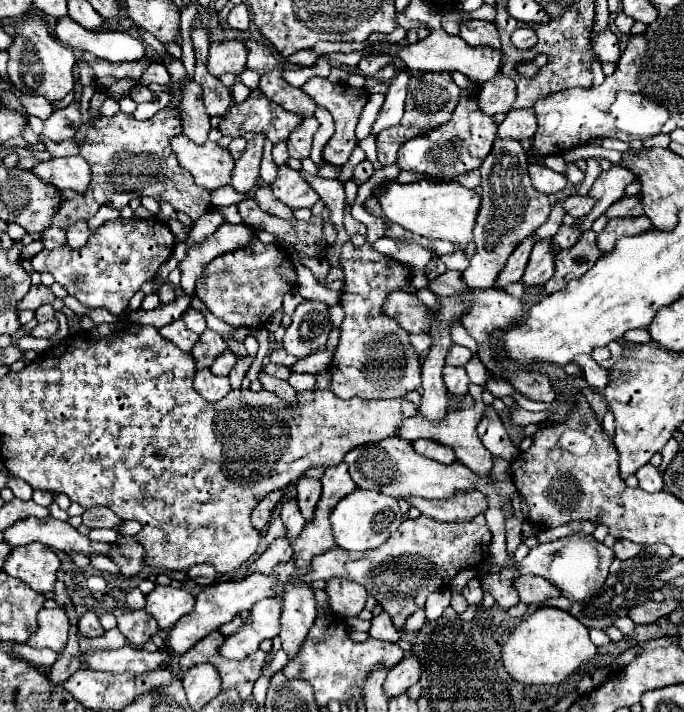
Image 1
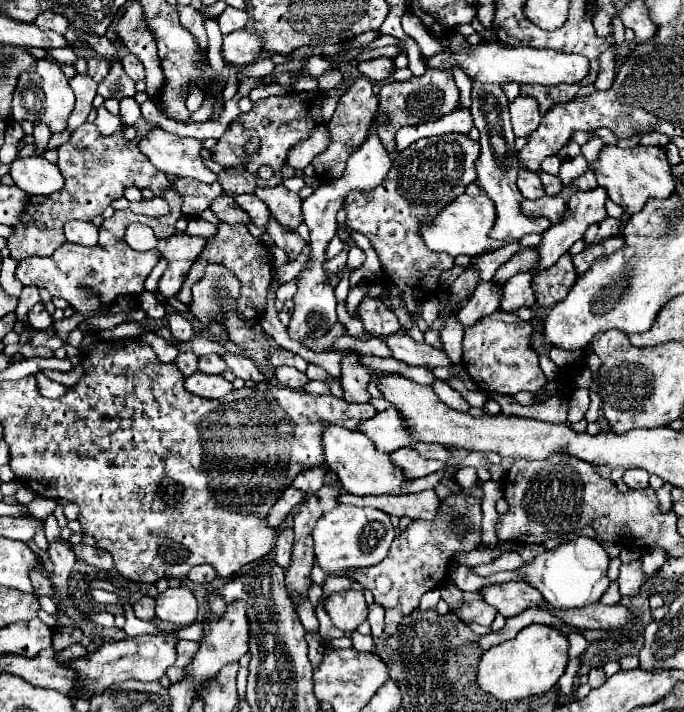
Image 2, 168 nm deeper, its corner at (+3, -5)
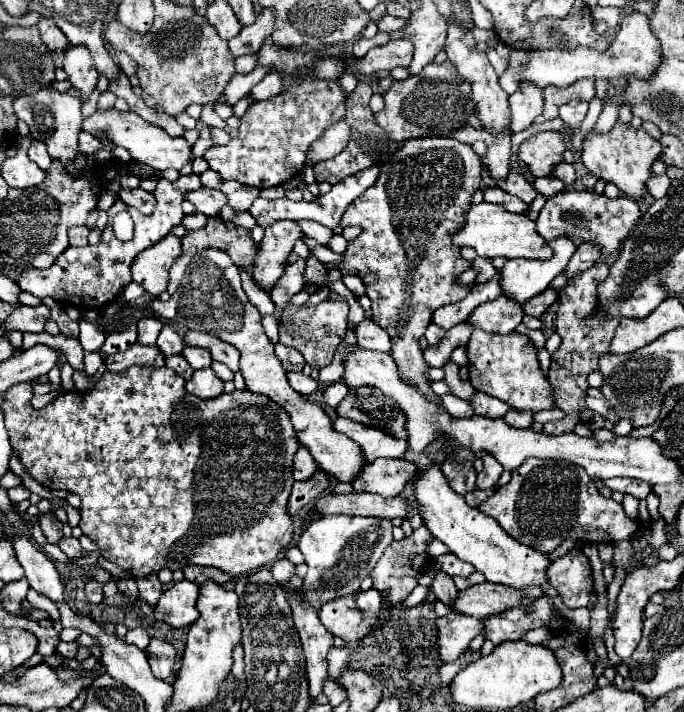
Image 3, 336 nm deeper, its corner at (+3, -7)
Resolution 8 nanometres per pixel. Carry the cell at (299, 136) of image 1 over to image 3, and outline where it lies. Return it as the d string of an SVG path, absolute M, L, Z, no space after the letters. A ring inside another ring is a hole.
M340 120L332 124L310 148L308 148L308 164L316 164L320 160L328 160L344 150L350 138L350 126Z

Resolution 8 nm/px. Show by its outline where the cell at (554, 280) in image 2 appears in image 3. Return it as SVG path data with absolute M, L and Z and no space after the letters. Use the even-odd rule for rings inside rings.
M548 288L548 290L536 294L536 298L530 298L530 300L524 304L524 312L526 312L528 316L540 318L542 312L544 312L548 306L552 306L556 300L558 300L556 290L554 290L554 288Z

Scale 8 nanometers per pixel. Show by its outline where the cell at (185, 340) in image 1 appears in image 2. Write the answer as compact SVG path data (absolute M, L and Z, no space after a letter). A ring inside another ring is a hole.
M152 332L142 334L142 336L140 336L140 340L142 340L142 342L146 342L146 344L150 344L150 346L152 346L152 350L156 352L158 360L160 360L160 362L164 362L164 364L174 362L174 358L180 354L180 352L178 352L178 348L176 348L174 344L170 344L170 342L166 342L166 340L162 340L160 336L156 336L156 334L152 334Z

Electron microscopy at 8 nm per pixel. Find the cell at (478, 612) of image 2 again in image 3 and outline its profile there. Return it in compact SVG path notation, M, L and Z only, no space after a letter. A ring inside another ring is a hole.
M450 610L446 616L436 620L438 624L438 650L442 662L456 660L474 640L474 636L484 632L484 620L456 614L456 610Z

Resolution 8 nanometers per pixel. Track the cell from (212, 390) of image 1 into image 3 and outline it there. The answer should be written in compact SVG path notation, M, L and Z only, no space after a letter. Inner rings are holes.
M202 368L196 370L186 382L186 390L198 398L216 398L224 392L224 382L214 374L212 368Z

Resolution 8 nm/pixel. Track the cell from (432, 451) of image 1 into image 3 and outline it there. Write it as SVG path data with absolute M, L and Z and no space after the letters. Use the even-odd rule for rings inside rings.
M378 458L368 464L362 474L352 482L356 492L374 492L380 496L398 496L402 488L416 478L418 464L402 458Z

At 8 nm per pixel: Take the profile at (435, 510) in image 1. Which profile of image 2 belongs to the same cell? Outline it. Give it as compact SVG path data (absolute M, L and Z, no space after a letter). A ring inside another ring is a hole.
M424 490L418 494L406 496L356 496L356 494L342 494L338 496L340 504L354 504L354 506L372 506L390 516L408 516L408 518L426 518L432 520L436 516L436 508L440 506L440 498L434 490Z

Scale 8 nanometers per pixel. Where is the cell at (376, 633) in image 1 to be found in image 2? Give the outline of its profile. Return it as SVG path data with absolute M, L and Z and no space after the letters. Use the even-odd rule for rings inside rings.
M370 604L368 622L372 626L372 636L380 636L384 630L384 608L378 604Z

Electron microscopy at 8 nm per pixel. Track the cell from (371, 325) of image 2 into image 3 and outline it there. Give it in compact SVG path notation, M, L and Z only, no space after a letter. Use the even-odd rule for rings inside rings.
M324 300L318 306L288 306L280 318L280 342L286 346L294 346L312 368L324 368L332 362L332 354L346 330L348 322L348 302L344 300Z

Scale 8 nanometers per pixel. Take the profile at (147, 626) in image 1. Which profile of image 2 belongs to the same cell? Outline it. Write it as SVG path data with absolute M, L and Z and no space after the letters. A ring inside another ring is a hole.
M146 594L144 598L140 598L136 604L134 604L134 614L136 618L140 620L146 620L146 622L152 622L154 620L154 606L156 606L156 598Z

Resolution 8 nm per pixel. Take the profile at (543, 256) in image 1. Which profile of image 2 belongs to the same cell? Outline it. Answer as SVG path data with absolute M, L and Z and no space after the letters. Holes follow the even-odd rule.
M524 272L524 274L516 274L512 276L504 288L502 288L502 296L500 296L500 310L502 312L518 312L520 308L532 308L536 304L534 292L532 292L532 274Z

